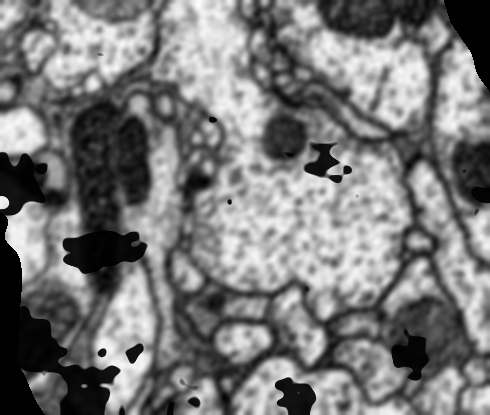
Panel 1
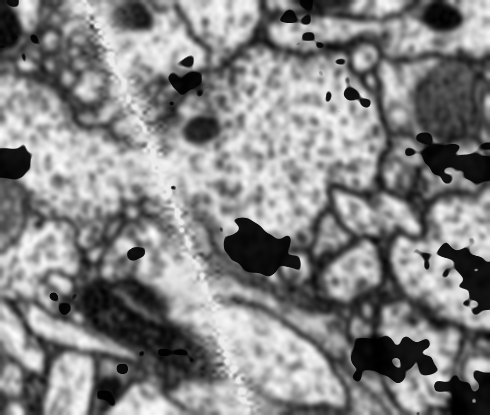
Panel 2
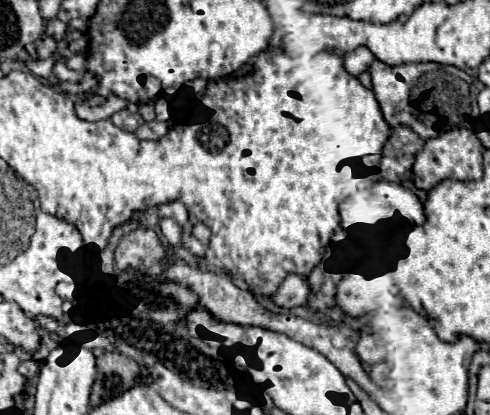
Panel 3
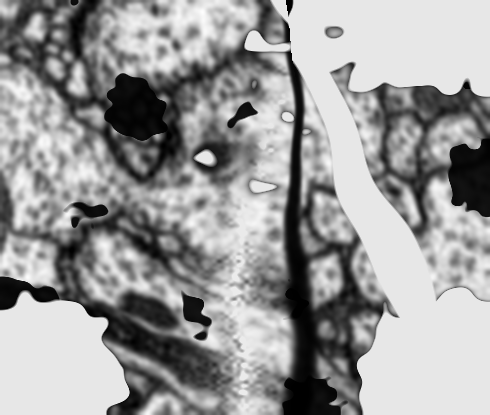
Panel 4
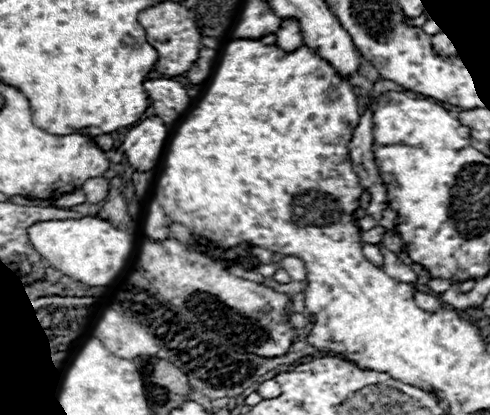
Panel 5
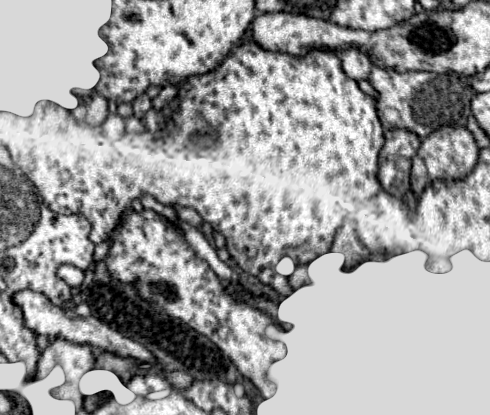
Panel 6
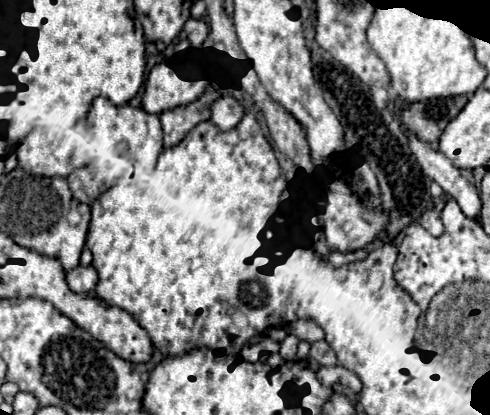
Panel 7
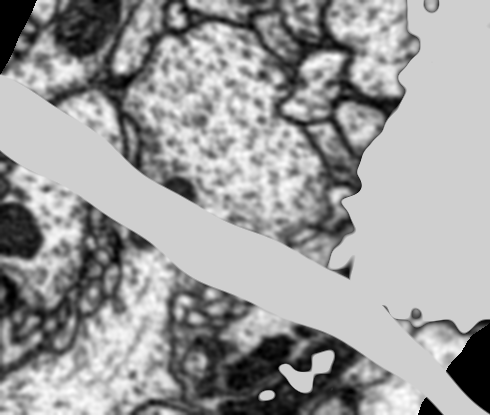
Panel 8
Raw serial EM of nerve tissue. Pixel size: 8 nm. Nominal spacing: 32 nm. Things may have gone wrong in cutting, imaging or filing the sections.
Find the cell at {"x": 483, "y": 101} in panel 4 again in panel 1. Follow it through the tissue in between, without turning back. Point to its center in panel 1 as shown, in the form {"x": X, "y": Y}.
{"x": 436, "y": 401}

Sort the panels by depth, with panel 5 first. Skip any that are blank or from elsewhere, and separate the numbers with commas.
5, 1, 8, 3, 7, 2, 6, 4

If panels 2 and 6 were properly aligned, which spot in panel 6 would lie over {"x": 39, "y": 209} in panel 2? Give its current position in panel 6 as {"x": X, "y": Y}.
{"x": 52, "y": 204}

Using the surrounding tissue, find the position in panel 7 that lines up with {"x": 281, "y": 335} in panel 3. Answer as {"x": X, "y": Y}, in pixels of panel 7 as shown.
{"x": 263, "y": 79}

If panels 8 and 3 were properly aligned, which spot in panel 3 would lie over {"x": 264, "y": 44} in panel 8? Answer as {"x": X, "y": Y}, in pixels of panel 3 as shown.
{"x": 384, "y": 147}

